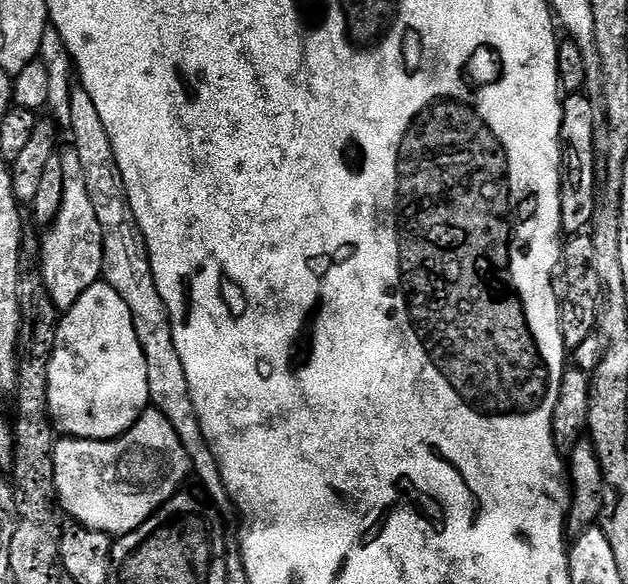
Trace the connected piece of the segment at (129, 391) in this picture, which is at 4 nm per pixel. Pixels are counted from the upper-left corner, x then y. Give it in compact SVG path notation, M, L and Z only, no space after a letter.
M105 281L93 283L87 291L72 305L70 310L61 316L58 324L58 332L54 338L54 352L52 361L48 365L48 405L50 417L54 421L55 428L63 436L71 439L117 439L150 407L150 394L148 393L148 364L144 362L144 349L140 349L140 337L136 337L136 325L132 325L132 309L120 298L120 293L112 289Z

